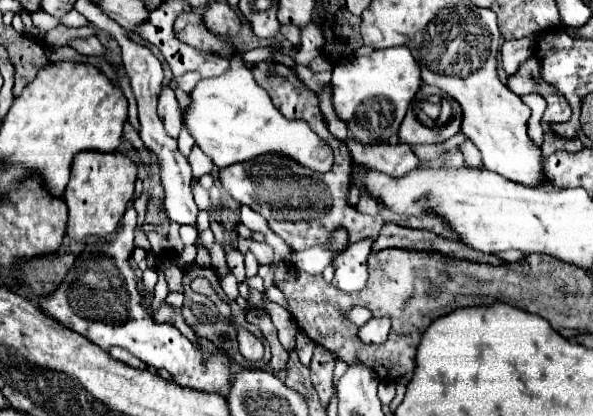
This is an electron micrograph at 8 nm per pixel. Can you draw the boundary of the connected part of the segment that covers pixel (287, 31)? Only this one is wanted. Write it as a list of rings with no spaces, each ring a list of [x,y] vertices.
[[[283,25],[283,27],[281,27],[281,35],[283,35],[293,47],[297,47],[297,45],[301,43],[301,31],[295,29],[293,25]]]

